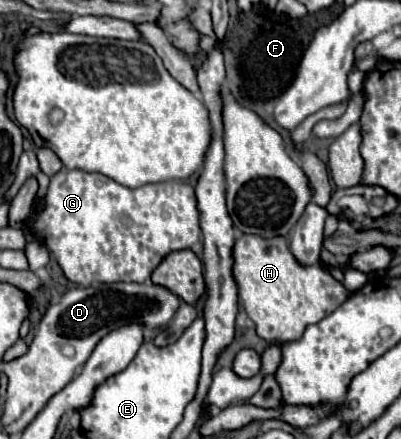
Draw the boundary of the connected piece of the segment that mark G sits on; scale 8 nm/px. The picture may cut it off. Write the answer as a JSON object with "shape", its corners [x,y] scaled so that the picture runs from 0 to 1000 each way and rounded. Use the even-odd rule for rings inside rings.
{"shape":[[[185,385],[170,394],[150,390],[125,403],[125,426],[115,440],[115,476],[105,485],[80,490],[70,517],[80,535],[100,540],[115,554],[115,563],[140,585],[150,613],[160,617],[160,626],[200,654],[224,654],[229,645],[294,645],[294,640],[359,645],[424,572],[474,567],[504,540],[499,485],[489,472],[479,421],[424,408],[324,431],[254,394],[219,394],[204,385]],[[314,494],[324,499],[319,513],[309,508]]]}

